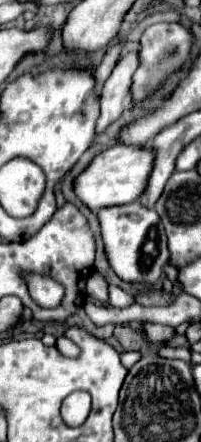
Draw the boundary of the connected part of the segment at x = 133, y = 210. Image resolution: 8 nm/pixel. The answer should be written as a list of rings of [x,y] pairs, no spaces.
[[[135,201],[129,205],[101,209],[99,223],[101,223],[103,251],[115,275],[125,283],[145,283],[145,285],[157,283],[163,273],[163,265],[169,259],[167,237],[159,215],[153,209],[147,209]]]

